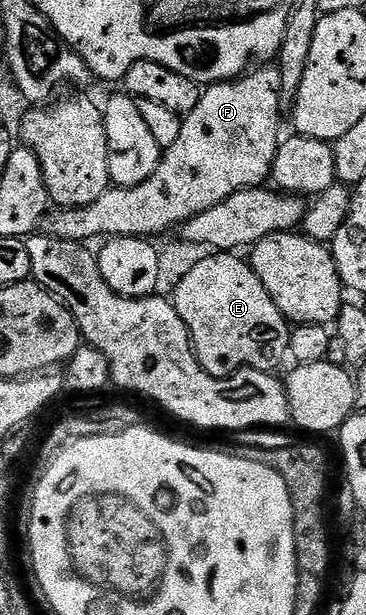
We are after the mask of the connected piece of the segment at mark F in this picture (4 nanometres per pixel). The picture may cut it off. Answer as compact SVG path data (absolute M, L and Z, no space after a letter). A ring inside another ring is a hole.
M258 65L227 83L209 84L203 90L196 109L192 109L183 118L176 145L163 150L160 165L148 181L135 187L111 186L109 191L96 197L96 201L92 201L92 205L87 207L51 210L44 220L45 234L54 239L85 244L90 241L86 239L101 240L103 237L120 235L155 237L154 235L162 235L173 227L174 230L181 228L192 217L220 205L220 201L232 197L237 191L263 186L270 179L270 170L274 167L280 142L278 118L282 114L282 82L277 66Z

